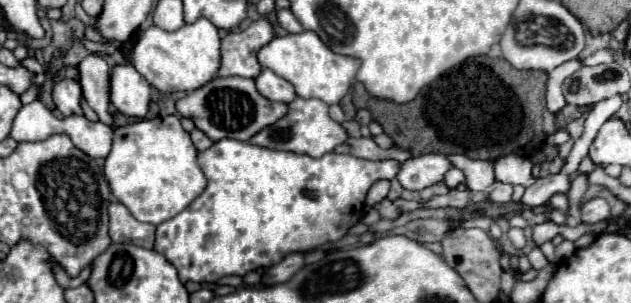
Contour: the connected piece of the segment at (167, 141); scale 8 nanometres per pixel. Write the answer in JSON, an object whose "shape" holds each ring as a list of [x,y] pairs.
{"shape":[[[176,115],[118,127],[112,151],[106,157],[104,175],[114,197],[132,211],[132,217],[152,225],[176,217],[206,189],[206,177],[196,163],[196,149]]]}

